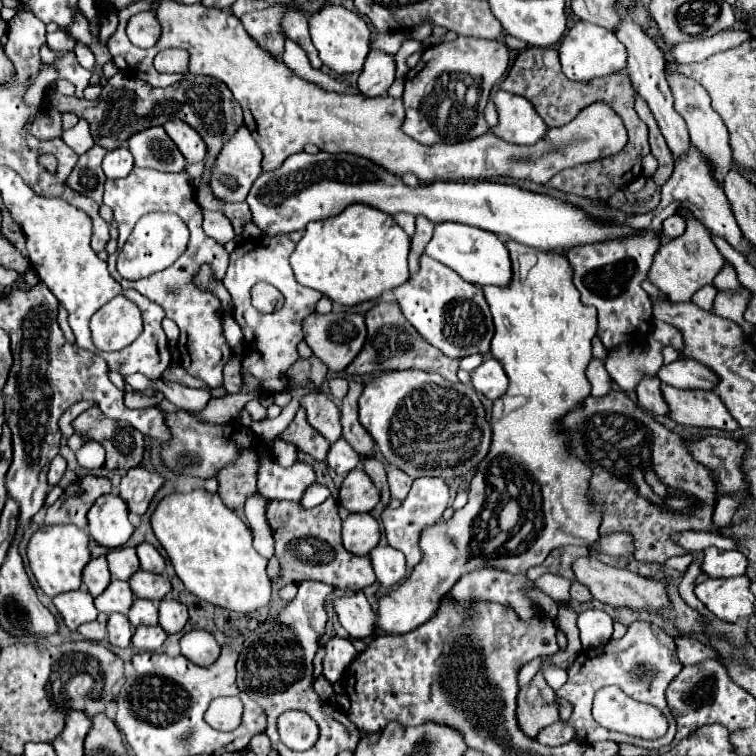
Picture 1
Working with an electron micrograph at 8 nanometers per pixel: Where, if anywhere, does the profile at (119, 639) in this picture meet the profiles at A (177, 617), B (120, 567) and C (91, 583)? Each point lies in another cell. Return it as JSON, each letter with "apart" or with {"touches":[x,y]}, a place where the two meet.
{"A":"apart","B":"apart","C":"apart"}

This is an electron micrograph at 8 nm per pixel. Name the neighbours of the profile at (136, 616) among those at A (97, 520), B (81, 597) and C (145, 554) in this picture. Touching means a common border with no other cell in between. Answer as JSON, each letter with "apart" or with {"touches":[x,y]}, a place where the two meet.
{"A":"apart","B":"apart","C":"apart"}

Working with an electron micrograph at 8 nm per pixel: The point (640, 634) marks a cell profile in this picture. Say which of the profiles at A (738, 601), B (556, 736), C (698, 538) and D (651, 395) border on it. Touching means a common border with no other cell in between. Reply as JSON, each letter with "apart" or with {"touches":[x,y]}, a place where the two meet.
{"A":"apart","B":{"touches":[572,727]},"C":"apart","D":"apart"}

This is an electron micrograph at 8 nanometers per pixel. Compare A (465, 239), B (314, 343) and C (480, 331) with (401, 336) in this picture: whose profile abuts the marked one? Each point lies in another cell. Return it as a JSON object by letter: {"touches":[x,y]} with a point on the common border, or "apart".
{"A":"apart","B":{"touches":[361,347]},"C":{"touches":[422,336]}}

